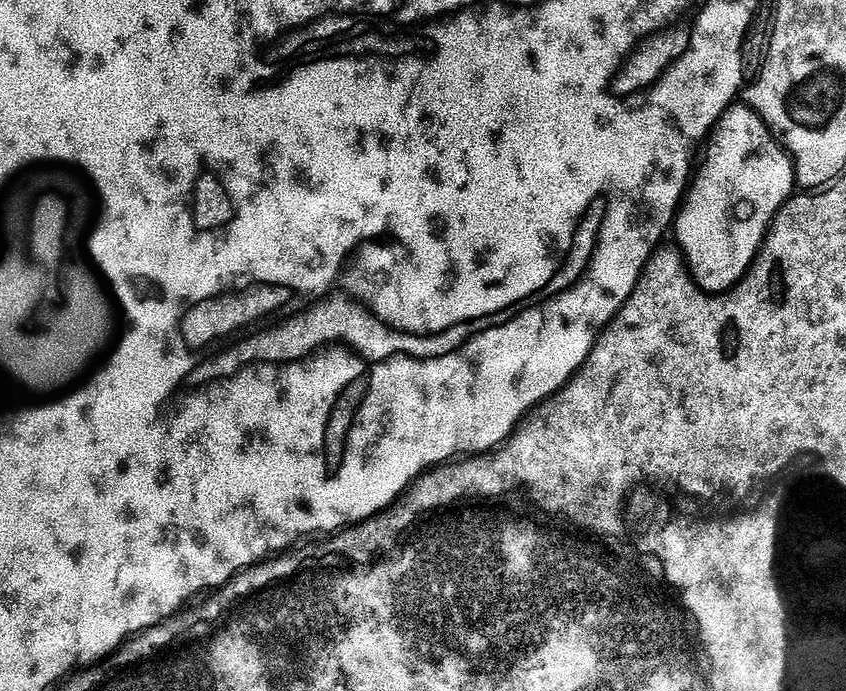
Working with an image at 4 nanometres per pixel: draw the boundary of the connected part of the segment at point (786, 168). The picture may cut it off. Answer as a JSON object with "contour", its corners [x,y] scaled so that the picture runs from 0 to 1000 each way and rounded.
{"contour":[[[882,151],[872,152],[864,152],[838,192],[832,234],[829,243],[826,239],[797,320],[797,342],[799,336],[800,355],[809,366],[819,405],[832,423],[842,427],[858,424],[879,404],[913,318],[941,275],[940,243],[934,224],[895,162]]]}

